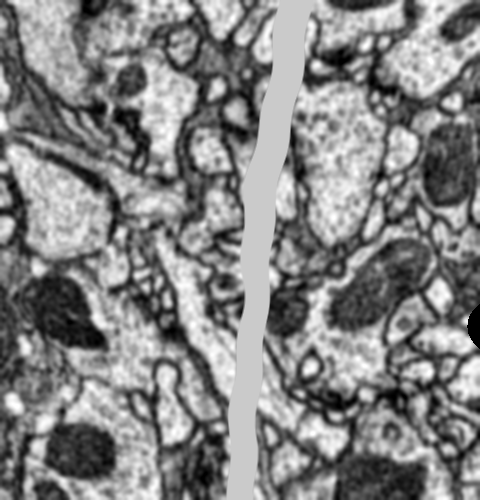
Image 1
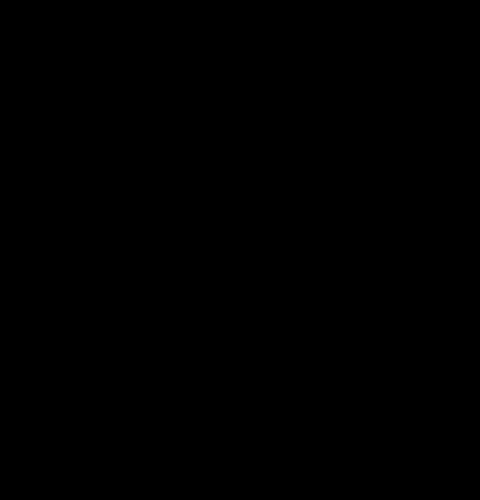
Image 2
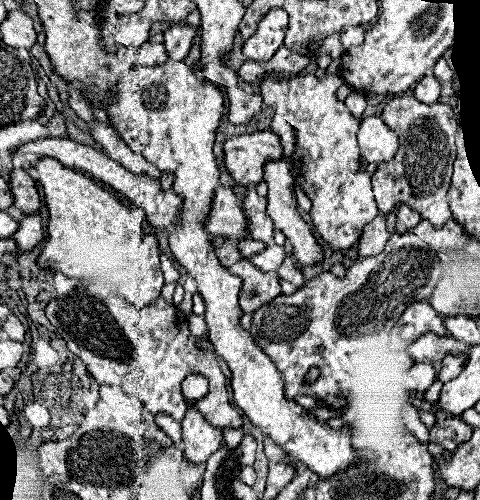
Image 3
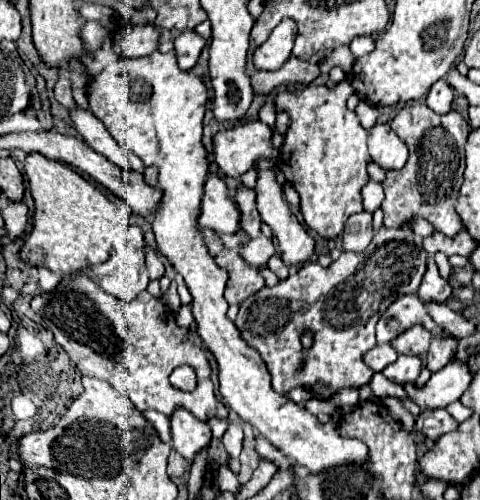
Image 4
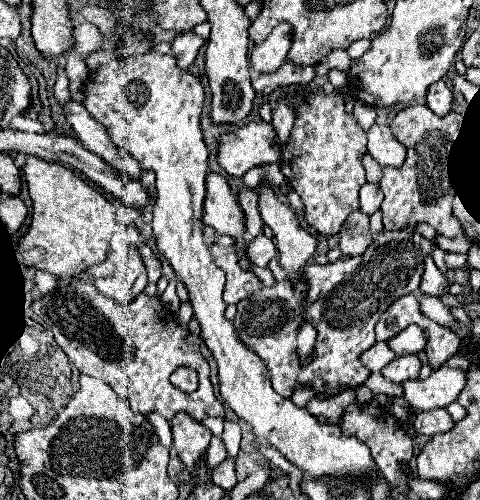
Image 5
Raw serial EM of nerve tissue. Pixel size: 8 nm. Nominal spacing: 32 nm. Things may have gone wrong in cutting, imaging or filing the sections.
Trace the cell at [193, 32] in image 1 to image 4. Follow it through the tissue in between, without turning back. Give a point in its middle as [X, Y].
[188, 47]

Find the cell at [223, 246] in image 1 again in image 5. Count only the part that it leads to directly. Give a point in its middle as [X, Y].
[261, 252]

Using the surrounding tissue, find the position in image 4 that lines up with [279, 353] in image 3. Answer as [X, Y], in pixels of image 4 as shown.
[267, 345]

